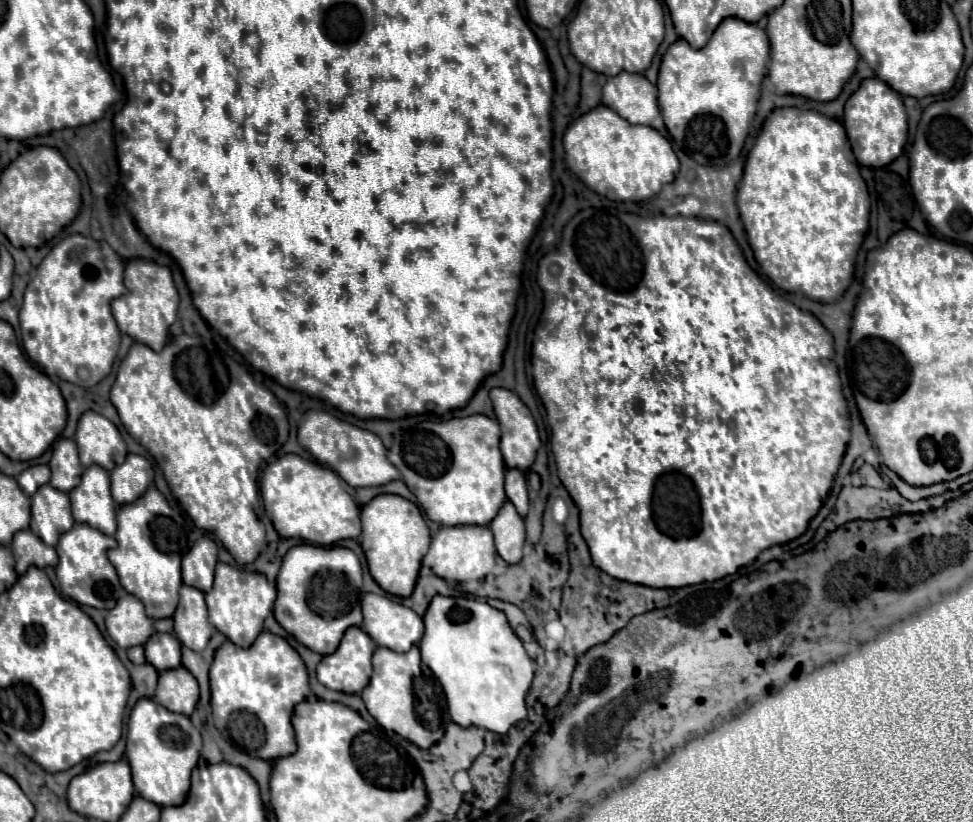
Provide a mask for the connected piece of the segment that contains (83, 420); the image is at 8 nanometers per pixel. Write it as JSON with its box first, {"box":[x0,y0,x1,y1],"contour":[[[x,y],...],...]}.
{"box":[76,411,126,471],"contour":[[[86,411],[80,417],[76,443],[84,467],[100,465],[106,471],[112,471],[126,459],[126,443],[120,431],[114,423],[94,411]]]}

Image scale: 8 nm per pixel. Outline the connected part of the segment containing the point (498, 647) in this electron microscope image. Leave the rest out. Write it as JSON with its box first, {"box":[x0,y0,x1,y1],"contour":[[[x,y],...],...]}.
{"box":[420,595,532,733],"contour":[[[436,595],[430,601],[430,607],[424,615],[424,637],[420,641],[420,653],[422,653],[422,663],[436,675],[440,681],[446,703],[448,703],[448,713],[450,719],[460,725],[460,727],[480,727],[492,733],[508,733],[512,725],[518,721],[526,719],[528,709],[526,709],[526,693],[532,683],[532,659],[528,657],[522,641],[510,627],[506,615],[500,609],[490,607],[484,601],[476,599],[456,599],[456,597],[442,597]]]}

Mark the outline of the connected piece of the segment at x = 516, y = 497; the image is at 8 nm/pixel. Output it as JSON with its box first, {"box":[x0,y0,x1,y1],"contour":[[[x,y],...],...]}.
{"box":[506,469,528,517],"contour":[[[518,469],[506,471],[506,495],[518,509],[520,517],[526,517],[528,513],[528,489],[526,489],[526,477]]]}

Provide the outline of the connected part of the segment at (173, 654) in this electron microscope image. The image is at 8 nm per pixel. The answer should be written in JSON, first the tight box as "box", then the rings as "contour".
{"box":[144,633,180,671],"contour":[[[154,633],[154,637],[144,645],[146,661],[158,671],[180,667],[180,649],[180,641],[170,633]]]}

